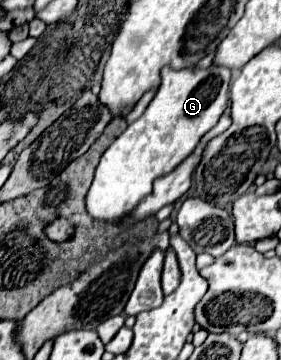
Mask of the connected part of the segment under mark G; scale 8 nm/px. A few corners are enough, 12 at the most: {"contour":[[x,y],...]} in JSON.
{"contour":[[163,68],[103,152],[87,214],[115,222],[191,156],[231,70]]}

